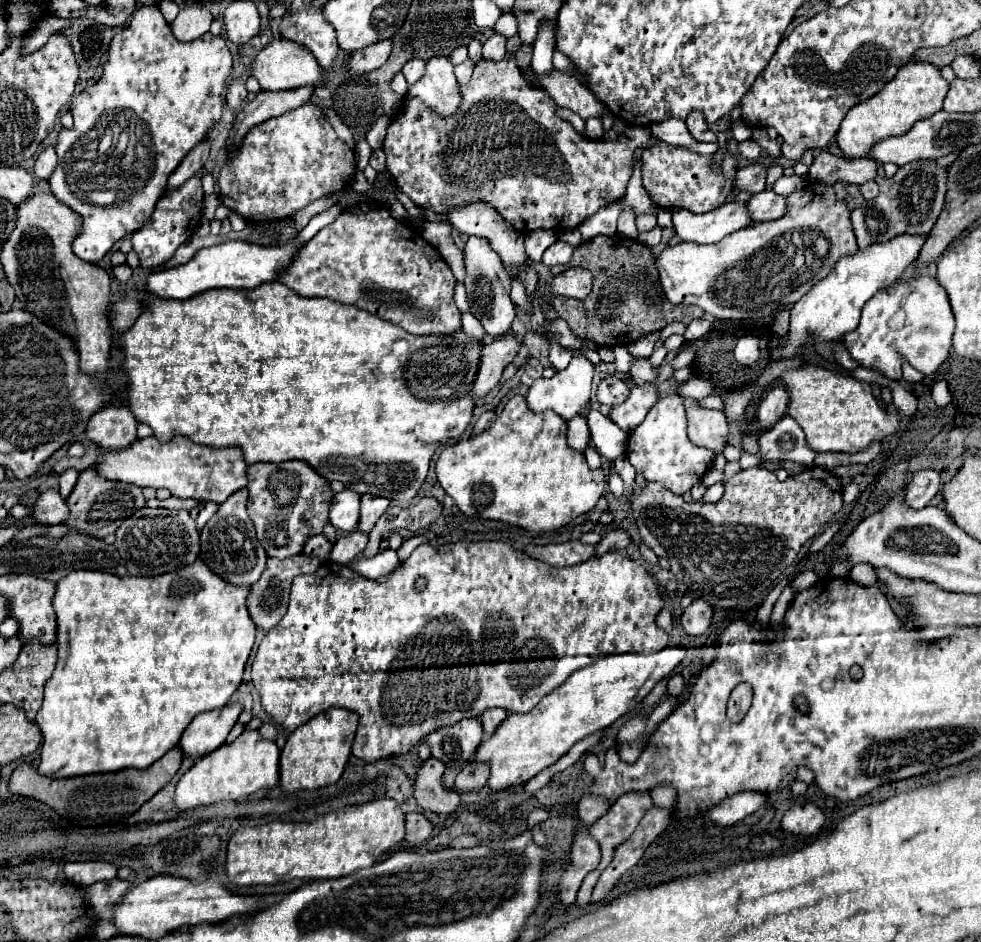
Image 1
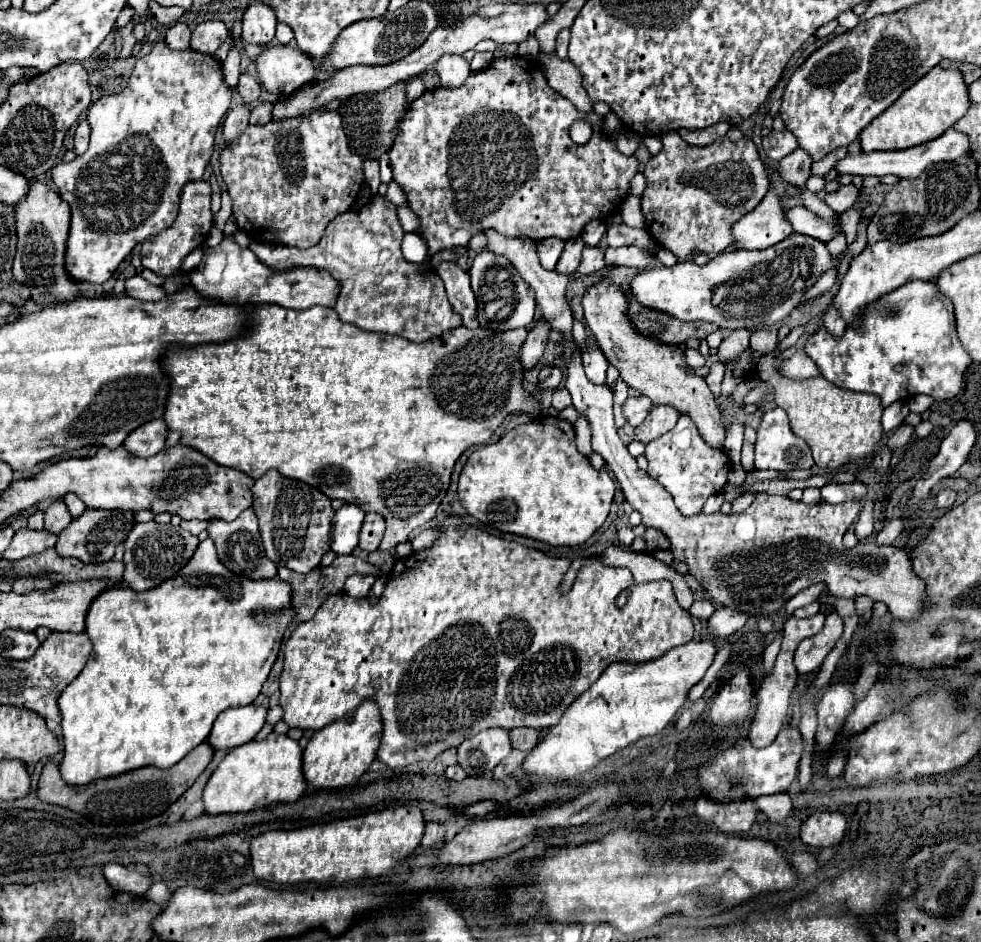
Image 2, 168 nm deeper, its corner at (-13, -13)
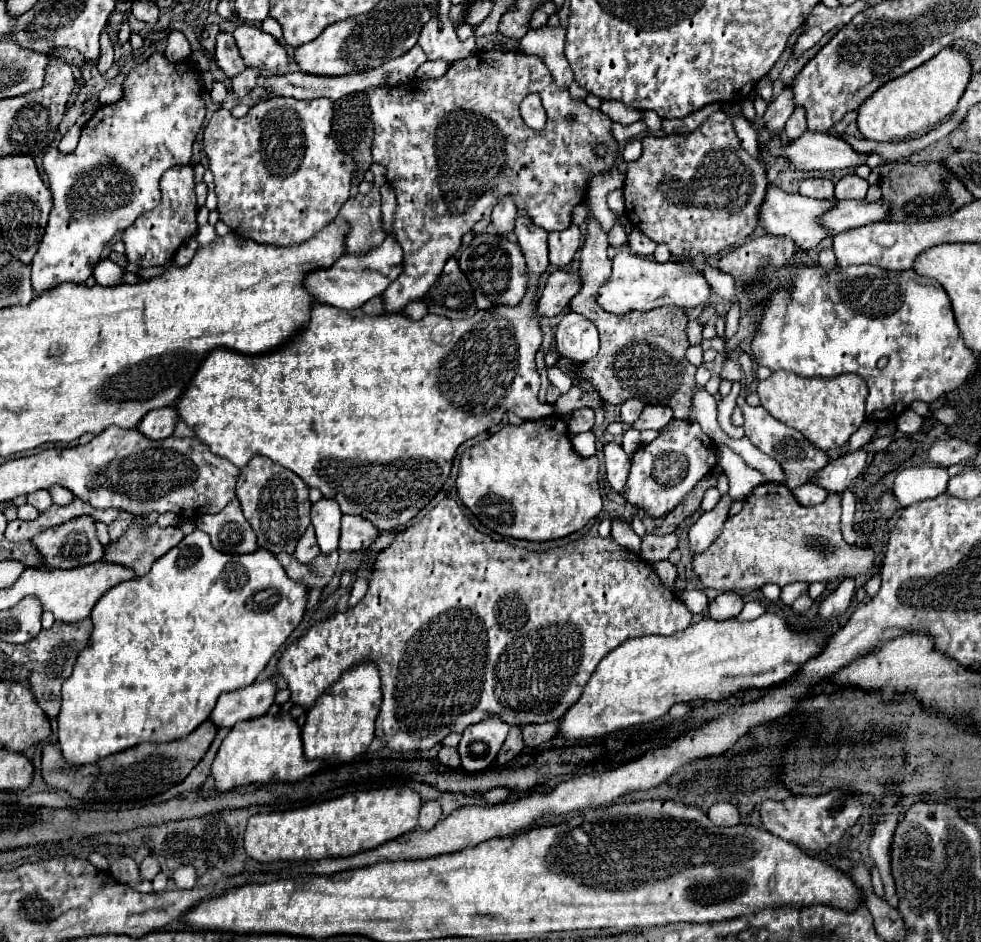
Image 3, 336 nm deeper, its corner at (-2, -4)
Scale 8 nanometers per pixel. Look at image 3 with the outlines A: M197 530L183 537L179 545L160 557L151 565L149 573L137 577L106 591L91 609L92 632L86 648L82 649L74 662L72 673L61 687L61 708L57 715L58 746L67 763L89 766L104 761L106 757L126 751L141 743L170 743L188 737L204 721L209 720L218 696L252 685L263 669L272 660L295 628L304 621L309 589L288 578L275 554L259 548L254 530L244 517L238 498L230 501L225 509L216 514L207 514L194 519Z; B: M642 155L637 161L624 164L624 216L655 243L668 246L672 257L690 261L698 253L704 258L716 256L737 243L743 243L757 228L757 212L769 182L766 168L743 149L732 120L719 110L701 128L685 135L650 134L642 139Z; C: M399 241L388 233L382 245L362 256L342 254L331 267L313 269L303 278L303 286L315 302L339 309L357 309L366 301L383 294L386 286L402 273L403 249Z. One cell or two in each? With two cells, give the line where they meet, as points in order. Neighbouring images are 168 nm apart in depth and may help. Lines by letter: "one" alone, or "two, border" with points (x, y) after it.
A: two, border (197, 530), (204, 532), (210, 539), (210, 543), (221, 552), (244, 554), (259, 548)
B: one
C: one

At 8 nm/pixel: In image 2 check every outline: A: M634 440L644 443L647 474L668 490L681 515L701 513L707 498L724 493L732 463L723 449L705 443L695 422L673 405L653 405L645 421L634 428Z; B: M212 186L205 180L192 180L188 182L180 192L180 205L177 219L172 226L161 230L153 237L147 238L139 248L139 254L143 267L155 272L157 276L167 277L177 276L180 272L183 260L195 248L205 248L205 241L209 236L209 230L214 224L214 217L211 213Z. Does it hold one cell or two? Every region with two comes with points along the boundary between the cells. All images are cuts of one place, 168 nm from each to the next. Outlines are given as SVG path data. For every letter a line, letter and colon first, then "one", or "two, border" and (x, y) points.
A: two, border (680, 414), (672, 428), (645, 444)
B: one

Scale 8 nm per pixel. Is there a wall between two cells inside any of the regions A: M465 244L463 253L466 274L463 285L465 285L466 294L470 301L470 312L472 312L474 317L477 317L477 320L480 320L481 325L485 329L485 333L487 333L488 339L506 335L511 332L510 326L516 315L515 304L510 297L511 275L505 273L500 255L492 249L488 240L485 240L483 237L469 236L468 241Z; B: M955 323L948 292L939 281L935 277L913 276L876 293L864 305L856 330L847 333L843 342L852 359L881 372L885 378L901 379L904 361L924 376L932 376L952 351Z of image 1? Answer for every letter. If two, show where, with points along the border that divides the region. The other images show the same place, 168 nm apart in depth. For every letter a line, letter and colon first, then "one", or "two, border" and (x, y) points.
A: one
B: one

